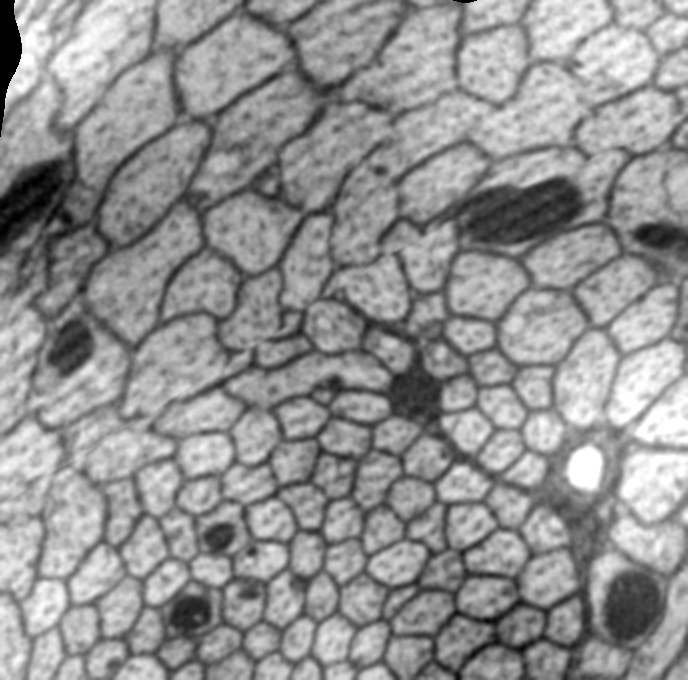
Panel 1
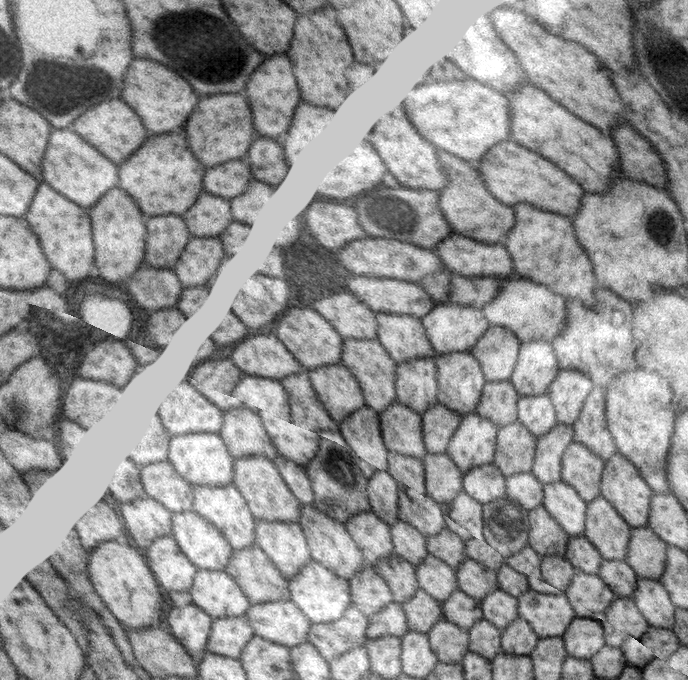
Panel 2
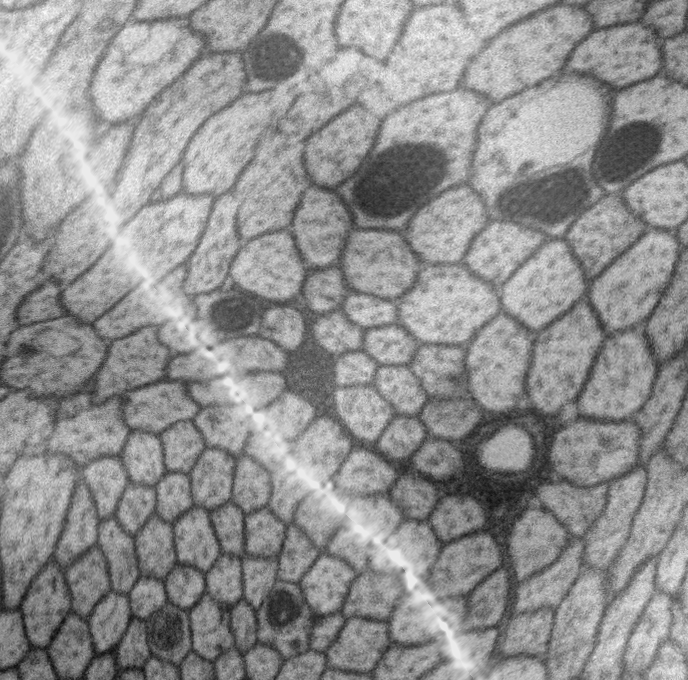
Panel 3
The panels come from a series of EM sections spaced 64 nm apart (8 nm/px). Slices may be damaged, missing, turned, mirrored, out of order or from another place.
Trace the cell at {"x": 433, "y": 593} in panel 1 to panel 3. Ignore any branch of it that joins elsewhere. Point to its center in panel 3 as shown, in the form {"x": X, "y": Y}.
{"x": 363, "y": 642}

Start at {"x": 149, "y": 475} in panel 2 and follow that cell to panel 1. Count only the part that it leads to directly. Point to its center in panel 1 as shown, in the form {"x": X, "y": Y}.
{"x": 519, "y": 627}

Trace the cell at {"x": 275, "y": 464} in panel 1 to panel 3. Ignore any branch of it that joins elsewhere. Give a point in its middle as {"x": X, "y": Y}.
{"x": 213, "y": 481}

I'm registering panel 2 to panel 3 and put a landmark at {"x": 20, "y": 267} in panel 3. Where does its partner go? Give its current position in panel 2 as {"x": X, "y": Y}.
{"x": 636, "y": 98}

